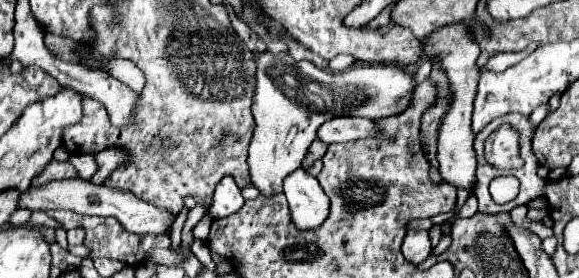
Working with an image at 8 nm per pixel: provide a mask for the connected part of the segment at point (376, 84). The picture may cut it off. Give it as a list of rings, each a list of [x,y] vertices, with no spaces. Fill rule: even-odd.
[[[256,54],[256,94],[254,94],[254,136],[248,150],[252,184],[264,198],[282,192],[282,180],[300,168],[308,146],[316,140],[316,130],[338,116],[358,114],[378,120],[402,114],[414,96],[416,78],[400,66],[358,64],[344,72],[326,72],[312,62],[296,62],[290,54]]]

